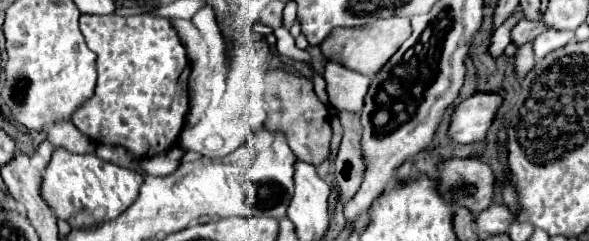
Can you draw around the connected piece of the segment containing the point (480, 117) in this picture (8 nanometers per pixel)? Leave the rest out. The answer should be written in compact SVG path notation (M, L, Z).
M476 92L468 100L464 100L452 116L452 124L448 130L450 138L460 144L484 140L490 124L498 114L500 104L502 96L494 92Z

